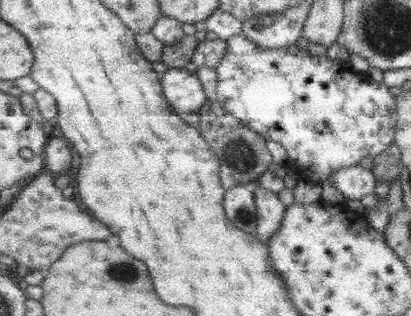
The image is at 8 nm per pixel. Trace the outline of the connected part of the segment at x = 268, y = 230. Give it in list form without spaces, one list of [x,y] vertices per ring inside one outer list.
[[[255,184],[252,187],[255,191],[255,201],[259,210],[257,232],[261,234],[263,240],[268,242],[282,228],[287,208],[284,207],[276,192]]]

